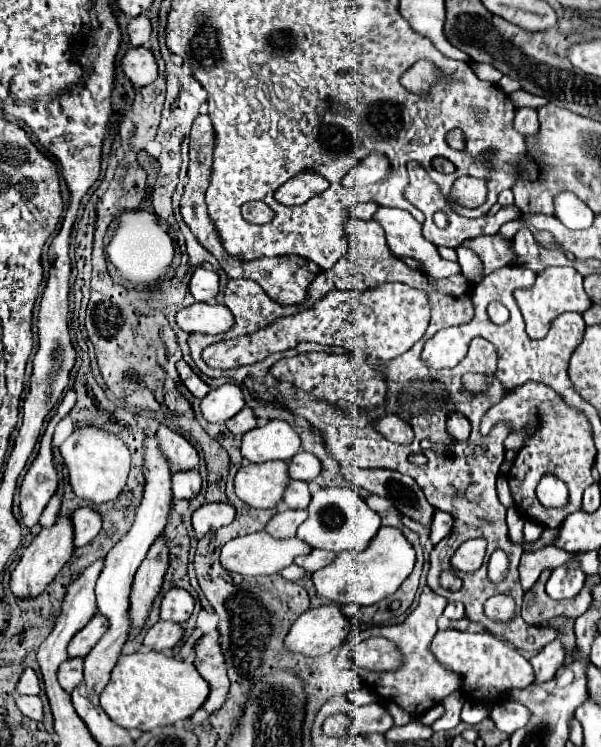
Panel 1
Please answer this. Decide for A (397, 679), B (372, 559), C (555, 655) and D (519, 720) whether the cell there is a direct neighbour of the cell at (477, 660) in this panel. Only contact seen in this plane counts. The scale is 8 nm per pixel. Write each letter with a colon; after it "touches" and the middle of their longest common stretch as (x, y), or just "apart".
A: touches (440, 663)
B: apart
C: touches (533, 670)
D: touches (496, 701)

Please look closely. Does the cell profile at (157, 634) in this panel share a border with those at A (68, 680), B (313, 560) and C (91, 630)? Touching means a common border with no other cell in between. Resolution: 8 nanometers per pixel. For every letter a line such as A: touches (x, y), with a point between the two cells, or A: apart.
A: apart
B: apart
C: apart

